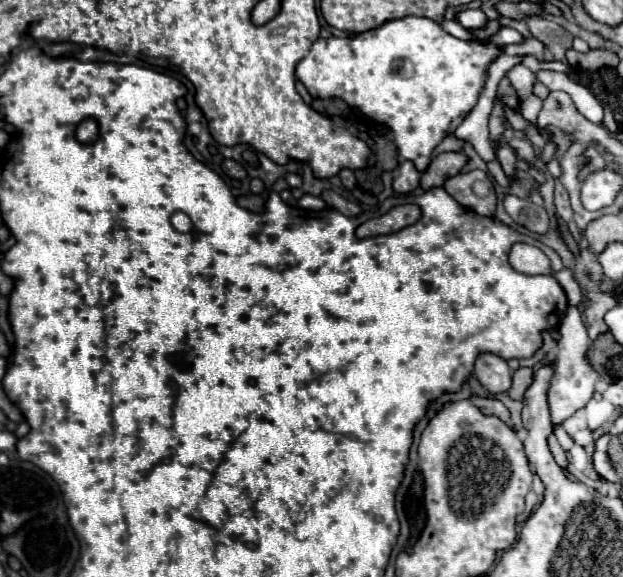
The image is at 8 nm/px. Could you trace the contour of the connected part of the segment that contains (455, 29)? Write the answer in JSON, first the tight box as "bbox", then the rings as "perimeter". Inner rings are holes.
{"bbox":[441,20,473,40],"perimeter":[[[443,20],[441,22],[441,28],[445,30],[445,32],[449,32],[451,36],[457,36],[457,38],[465,38],[465,40],[471,40],[473,36],[461,26],[461,24],[457,24],[455,20]]]}

